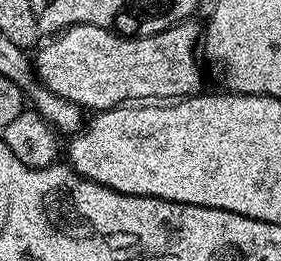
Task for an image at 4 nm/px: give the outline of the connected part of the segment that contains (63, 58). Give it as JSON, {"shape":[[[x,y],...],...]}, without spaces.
{"shape":[[[188,20],[185,22],[177,22],[175,25],[169,27],[167,30],[156,29],[155,34],[151,34],[148,38],[122,38],[119,34],[111,34],[112,32],[105,26],[71,26],[68,30],[64,30],[62,34],[44,41],[38,47],[37,53],[33,58],[33,70],[43,85],[50,88],[53,92],[57,92],[63,98],[68,98],[70,102],[76,102],[78,106],[82,106],[84,111],[98,112],[101,110],[112,110],[115,106],[122,106],[124,104],[135,104],[140,100],[178,100],[180,98],[189,98],[193,94],[200,93],[203,78],[199,75],[199,58],[197,47],[201,42],[201,26],[195,23],[195,20]]]}

